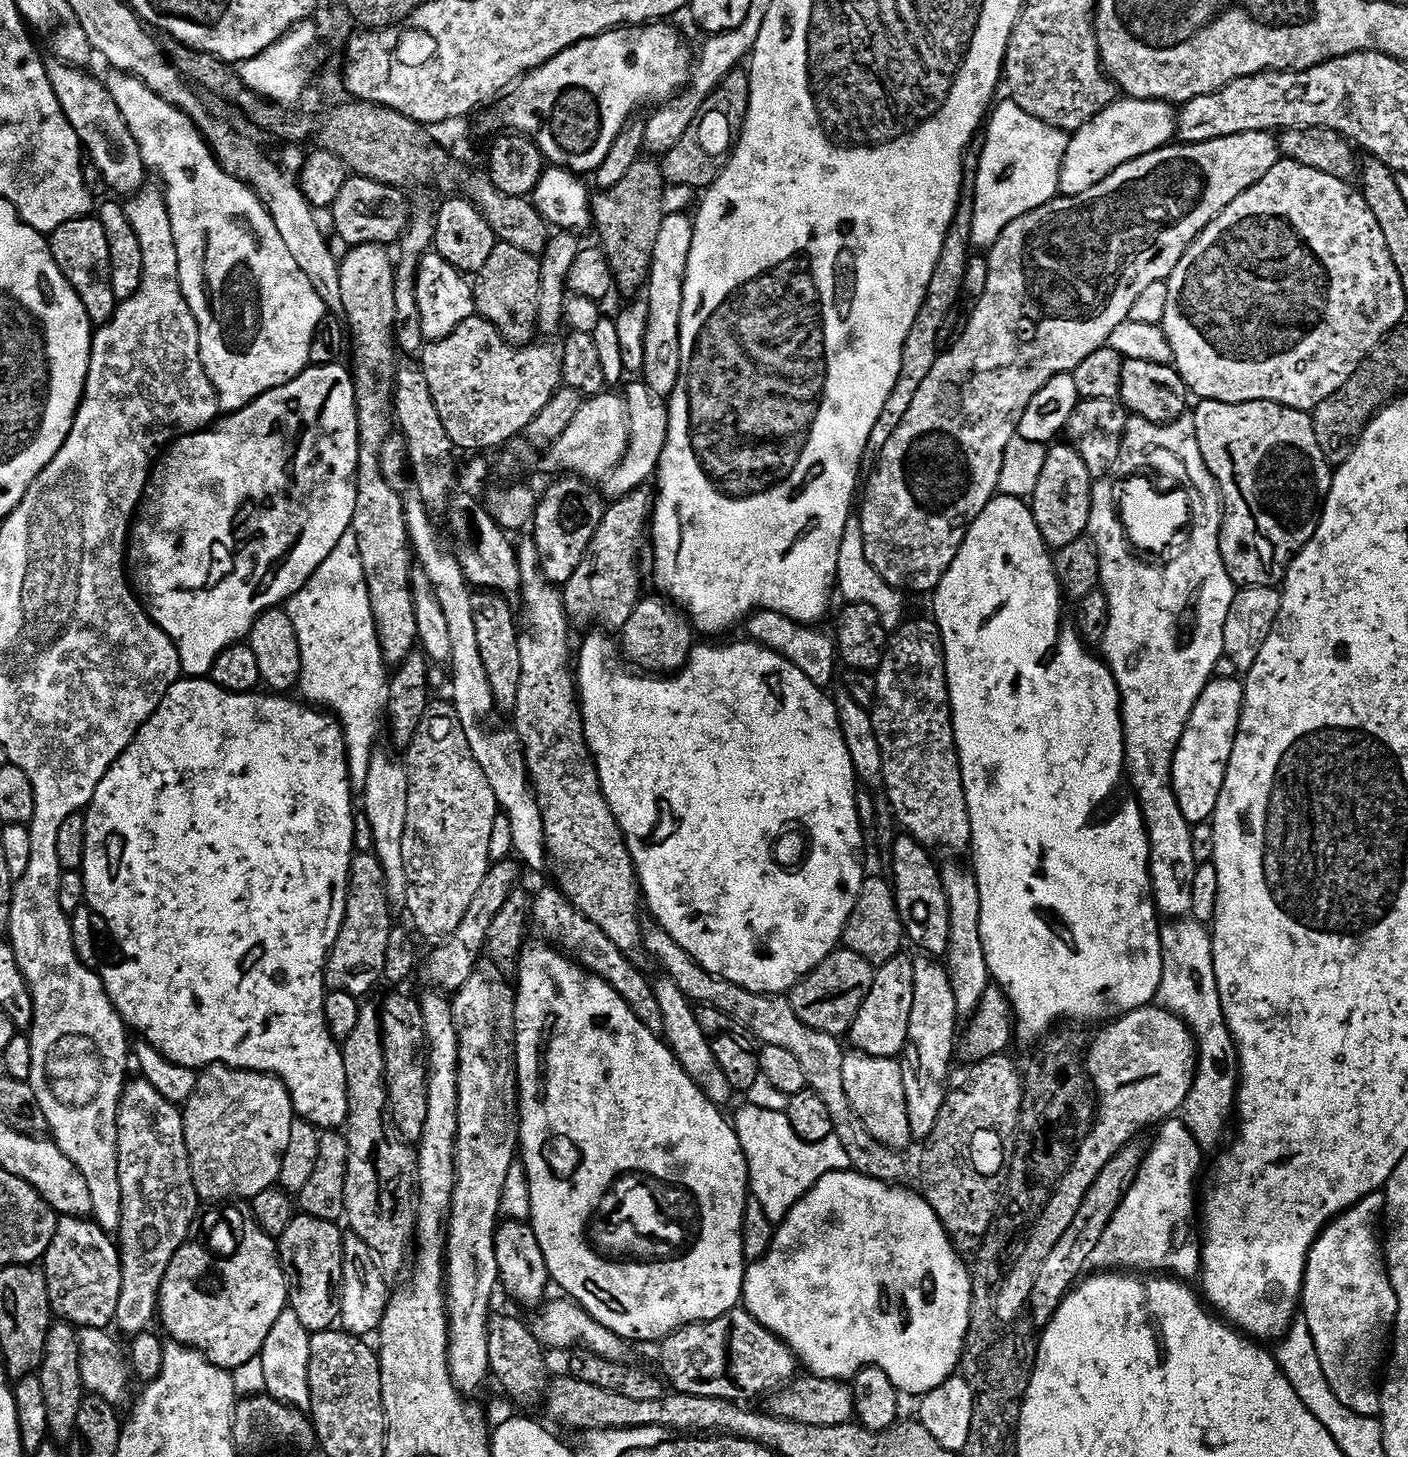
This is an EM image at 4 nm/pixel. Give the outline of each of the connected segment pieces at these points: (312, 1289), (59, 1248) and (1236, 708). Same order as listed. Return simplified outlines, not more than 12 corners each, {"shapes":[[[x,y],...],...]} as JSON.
{"shapes":[[[296,1214],[280,1238],[288,1308],[311,1334],[340,1324],[344,1237]],[[60,1216],[42,1261],[53,1313],[108,1328],[122,1294],[117,1241]],[[1243,683],[1202,690],[1174,754],[1186,822],[1207,825],[1226,782]]]}

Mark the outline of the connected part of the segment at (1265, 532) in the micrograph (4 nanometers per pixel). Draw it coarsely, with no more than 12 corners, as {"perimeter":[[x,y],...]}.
{"perimeter":[[1200,400],[1240,588],[1283,585],[1333,465],[1307,412]]}

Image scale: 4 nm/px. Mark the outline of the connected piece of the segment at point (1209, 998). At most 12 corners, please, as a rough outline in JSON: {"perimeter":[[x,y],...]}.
{"perimeter":[[1196,918],[1161,927],[1159,1007],[1196,1038],[1182,1119],[1201,1149],[1237,1111],[1240,1059]]}

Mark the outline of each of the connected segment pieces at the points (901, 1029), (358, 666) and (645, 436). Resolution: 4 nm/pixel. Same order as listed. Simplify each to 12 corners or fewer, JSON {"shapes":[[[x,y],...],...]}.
{"shapes":[[[914,960],[876,968],[851,1047],[899,1057],[914,1010]],[[352,530],[286,610],[299,695],[339,719],[353,789],[390,672]],[[650,386],[628,388],[628,449],[602,484],[609,501],[657,475],[668,405]]]}

